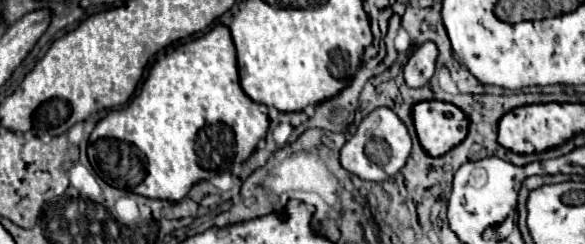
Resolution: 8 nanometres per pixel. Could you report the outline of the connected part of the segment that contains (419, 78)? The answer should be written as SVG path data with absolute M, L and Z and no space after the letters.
M432 41L420 45L408 59L406 67L404 67L404 79L408 87L422 87L426 85L432 75L434 75L434 67L436 67L436 57L438 57L438 49Z

